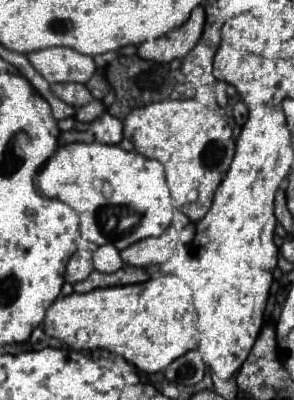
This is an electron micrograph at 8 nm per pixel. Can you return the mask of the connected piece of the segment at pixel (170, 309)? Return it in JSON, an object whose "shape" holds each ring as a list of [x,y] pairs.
{"shape":[[[158,275],[138,285],[102,287],[58,297],[44,319],[46,333],[75,347],[72,350],[92,351],[102,347],[112,354],[122,355],[144,373],[162,371],[180,355],[196,349],[198,331],[194,325],[196,309],[192,293],[176,275]]]}

